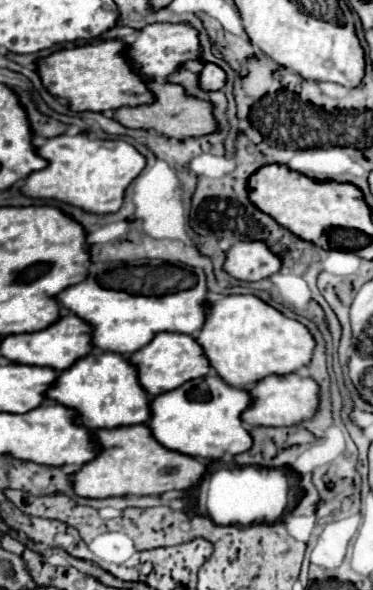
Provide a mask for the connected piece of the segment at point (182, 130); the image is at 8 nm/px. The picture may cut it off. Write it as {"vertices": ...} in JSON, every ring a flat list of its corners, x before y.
{"vertices":[[150,81,150,91,156,95,154,105,140,105,140,107,126,107,118,109,114,113,114,119,126,127,134,129,154,129,162,135,174,137,174,139,190,139,190,137,202,137,220,131,218,119,214,117,214,105,210,101,192,97,184,91,182,85,172,83,154,83]]}

